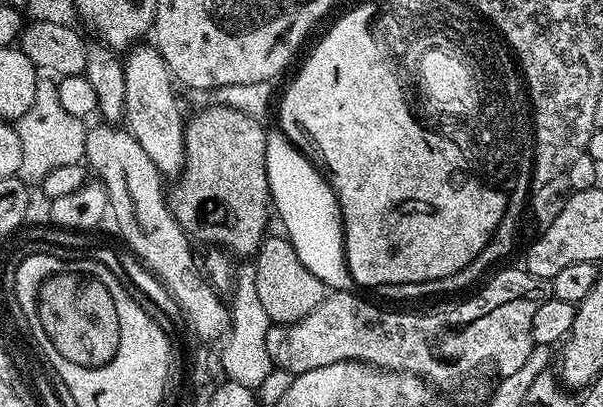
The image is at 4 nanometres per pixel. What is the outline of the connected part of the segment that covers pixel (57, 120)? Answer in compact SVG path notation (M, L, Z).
M37 80L37 91L33 95L33 103L29 111L17 122L21 139L21 167L18 176L28 183L42 183L49 171L67 164L80 164L84 160L85 139L88 126L84 119L75 118L61 107L58 98L58 87L54 80Z

